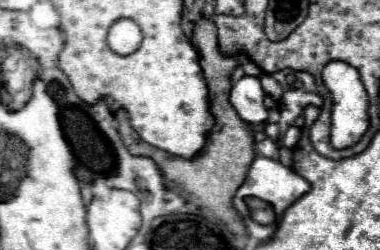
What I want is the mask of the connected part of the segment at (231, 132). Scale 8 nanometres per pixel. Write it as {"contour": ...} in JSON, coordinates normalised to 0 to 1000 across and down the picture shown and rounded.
{"contour":[[[529,76],[513,100],[503,172],[529,228],[529,268],[534,268],[534,292],[539,292],[539,316],[550,340],[555,452],[566,468],[566,508],[555,516],[555,532],[545,548],[545,580],[534,588],[529,620],[518,620],[513,636],[476,636],[476,628],[461,628],[461,620],[424,604],[413,588],[376,580],[376,564],[361,548],[361,524],[350,524],[329,436],[308,444],[308,460],[303,460],[308,516],[313,516],[313,540],[329,572],[329,588],[339,596],[339,612],[403,636],[413,652],[413,668],[424,676],[434,732],[439,740],[461,732],[461,756],[471,764],[471,780],[482,796],[497,796],[518,828],[555,844],[576,884],[587,884],[597,908],[608,908],[613,932],[629,932],[629,924],[639,932],[645,892],[639,892],[634,860],[624,860],[624,836],[613,828],[613,780],[624,772],[624,748],[634,748],[634,732],[645,724],[645,700],[655,684],[655,652],[666,652],[666,636],[671,636],[671,556],[666,556],[661,500],[645,492],[624,460],[613,420],[603,412],[603,364],[608,364],[608,300],[603,292],[613,292],[613,276],[624,260],[634,260],[634,236],[624,236],[613,220],[582,220],[576,172],[571,172],[571,108],[555,76]]]}

